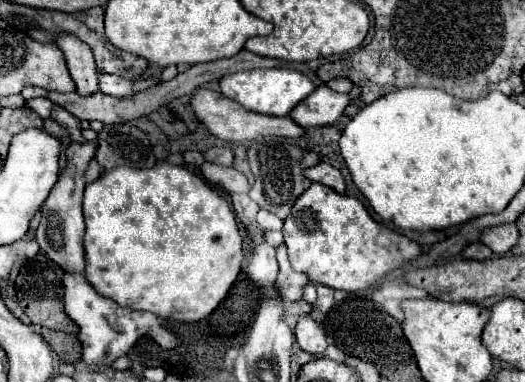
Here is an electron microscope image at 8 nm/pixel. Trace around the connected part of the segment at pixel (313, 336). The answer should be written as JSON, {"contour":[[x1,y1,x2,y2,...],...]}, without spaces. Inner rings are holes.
{"contour":[[303,316,299,318,297,326,295,326,295,338,297,338,297,344,313,354,313,356,321,356,327,348,327,336,325,336,325,330,319,322,315,322,311,316]]}

